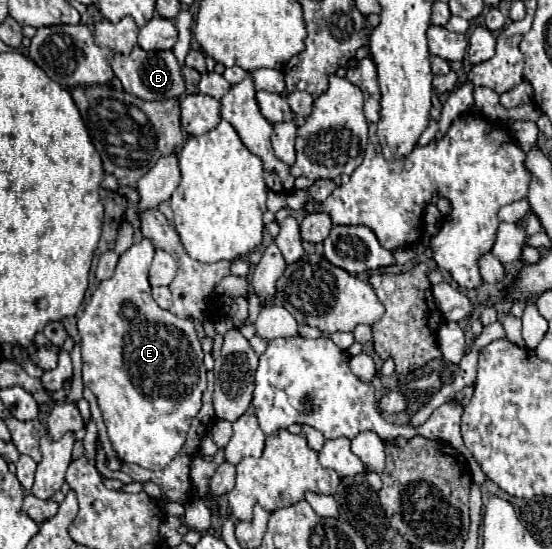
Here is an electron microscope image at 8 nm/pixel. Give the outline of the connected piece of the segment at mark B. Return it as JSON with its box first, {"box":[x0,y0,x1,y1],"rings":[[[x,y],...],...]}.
{"box":[112,47,184,101],"rings":[[[134,47],[130,55],[116,53],[112,59],[112,69],[116,77],[122,81],[124,91],[136,95],[144,101],[162,101],[162,99],[178,99],[184,93],[182,67],[176,61],[172,51],[144,51],[142,47]]]}

